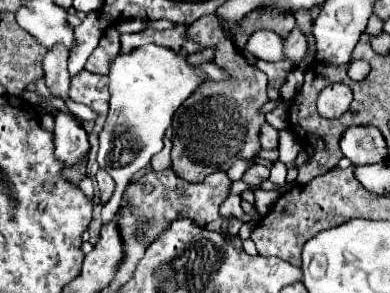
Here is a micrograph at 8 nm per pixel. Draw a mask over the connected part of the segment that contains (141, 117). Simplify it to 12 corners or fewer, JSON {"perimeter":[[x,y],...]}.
{"perimeter":[[152,44],[114,58],[98,164],[116,192],[162,150],[174,112],[204,78]]}

